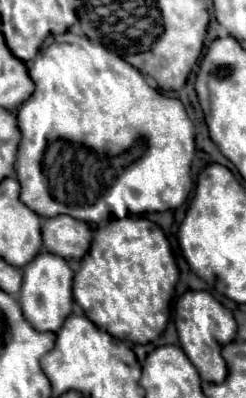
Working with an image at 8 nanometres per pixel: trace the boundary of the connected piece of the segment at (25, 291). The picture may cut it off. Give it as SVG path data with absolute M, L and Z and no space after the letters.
M38 253L24 267L24 283L20 289L20 307L24 317L36 331L52 331L56 333L64 319L72 313L72 277L74 271L68 267L66 259L60 259L54 253Z

